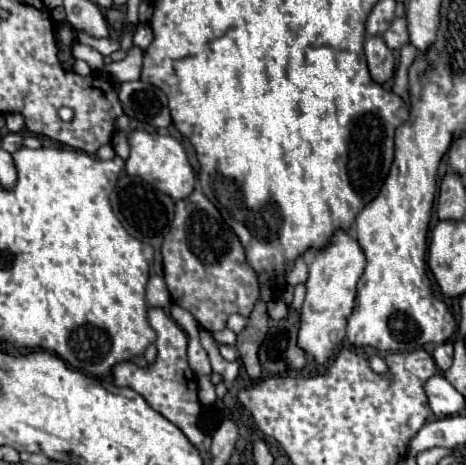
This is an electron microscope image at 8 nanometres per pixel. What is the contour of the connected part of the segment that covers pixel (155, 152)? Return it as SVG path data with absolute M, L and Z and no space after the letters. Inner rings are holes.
M136 129L128 135L128 145L130 155L125 161L125 172L128 175L142 177L162 193L168 193L172 199L184 199L192 193L196 177L188 163L186 151L182 151L180 141L170 135L152 135L142 129Z

